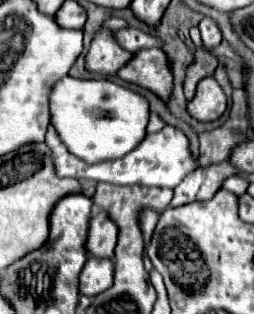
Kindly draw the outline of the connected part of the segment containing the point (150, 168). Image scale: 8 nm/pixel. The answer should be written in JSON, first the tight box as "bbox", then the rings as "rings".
{"bbox":[47,125,199,189],"rings":[[[165,125],[157,133],[149,133],[127,157],[121,157],[119,161],[107,161],[107,165],[83,165],[77,157],[71,157],[67,149],[63,149],[59,137],[55,137],[55,131],[49,127],[47,131],[47,147],[53,157],[55,173],[59,177],[75,177],[75,179],[91,179],[99,183],[111,183],[111,185],[145,185],[145,187],[167,187],[175,189],[191,171],[199,167],[197,157],[193,157],[189,149],[189,137],[171,125]]]}

